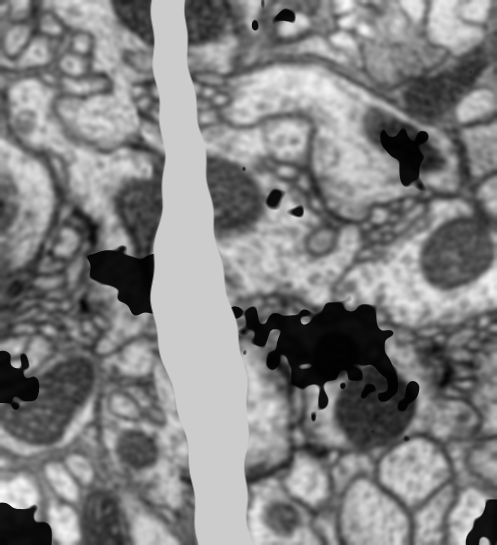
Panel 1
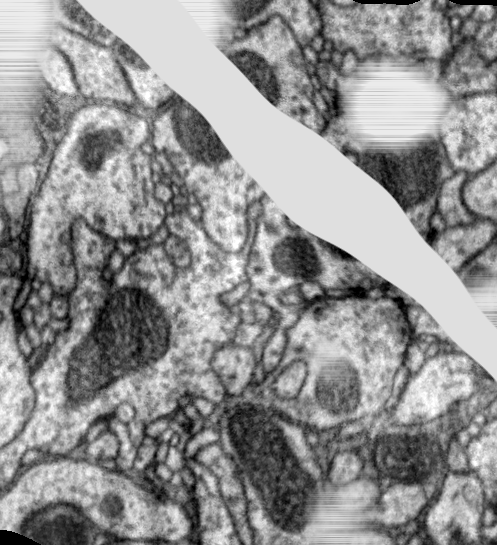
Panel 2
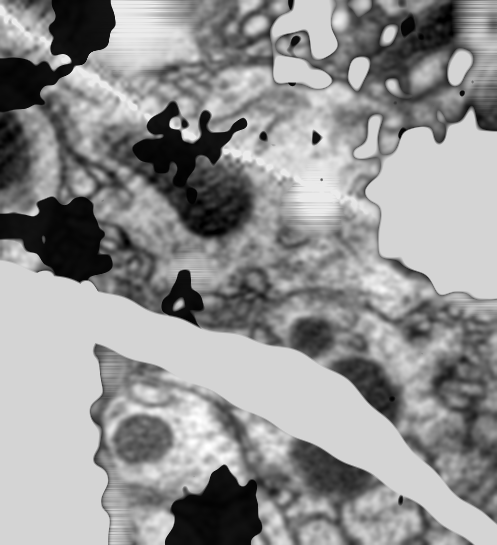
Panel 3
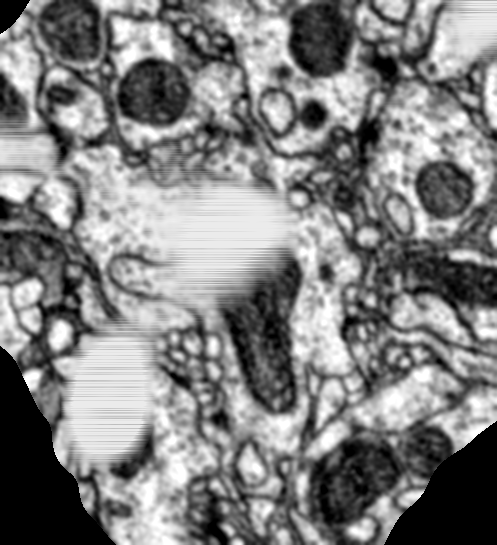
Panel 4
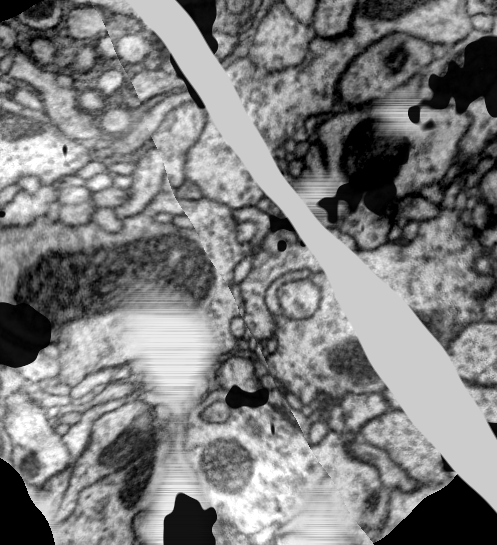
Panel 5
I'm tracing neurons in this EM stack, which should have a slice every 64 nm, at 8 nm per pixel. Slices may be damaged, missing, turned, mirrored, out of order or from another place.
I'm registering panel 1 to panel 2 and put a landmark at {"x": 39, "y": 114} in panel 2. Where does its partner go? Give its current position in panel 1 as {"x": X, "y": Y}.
{"x": 419, "y": 85}

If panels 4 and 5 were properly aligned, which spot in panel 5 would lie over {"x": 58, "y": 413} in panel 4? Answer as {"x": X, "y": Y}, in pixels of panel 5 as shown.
{"x": 63, "y": 70}

